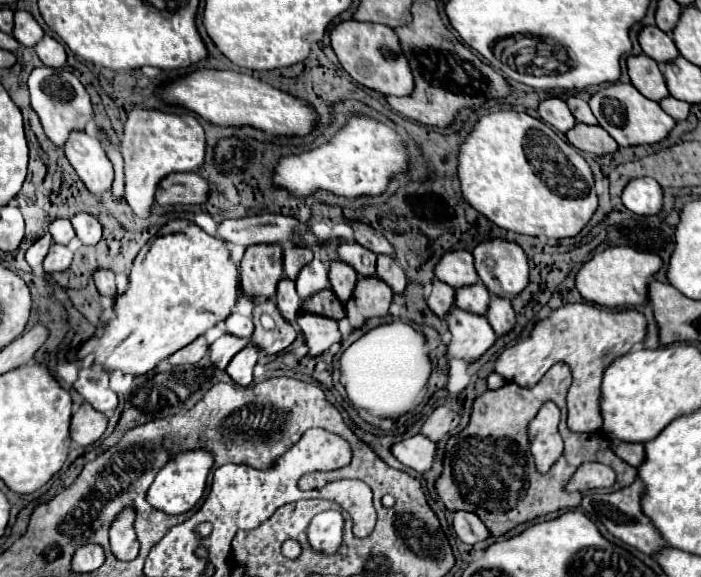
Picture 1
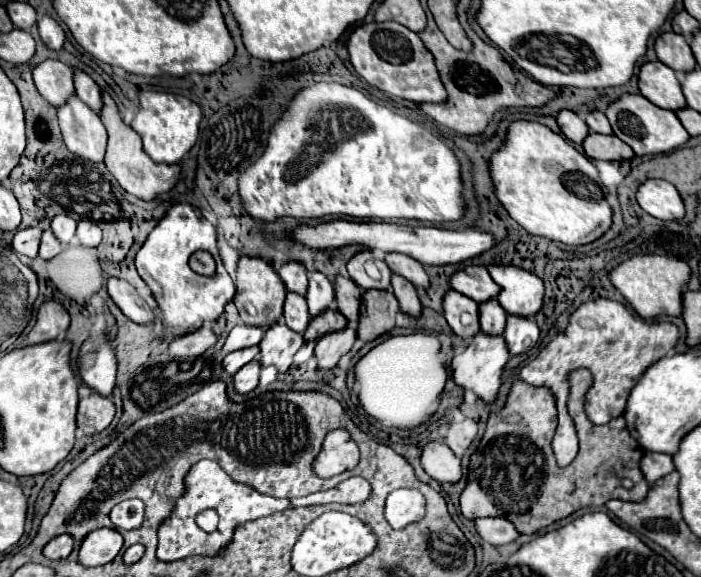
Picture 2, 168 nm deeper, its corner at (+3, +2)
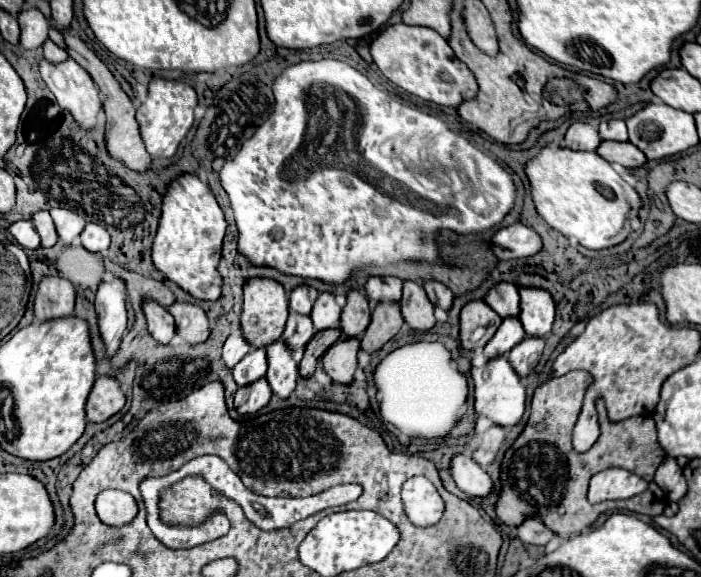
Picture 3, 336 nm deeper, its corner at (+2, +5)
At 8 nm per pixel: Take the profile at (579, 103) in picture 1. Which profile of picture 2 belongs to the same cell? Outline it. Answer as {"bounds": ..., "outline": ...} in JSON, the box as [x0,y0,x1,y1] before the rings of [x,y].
{"bounds":[584,109,612,135],"outline":[[[596,109],[590,111],[584,121],[590,127],[590,131],[594,131],[594,133],[606,133],[606,135],[612,133],[610,123],[608,123],[608,119],[606,119],[606,115],[602,111],[596,111]]]}

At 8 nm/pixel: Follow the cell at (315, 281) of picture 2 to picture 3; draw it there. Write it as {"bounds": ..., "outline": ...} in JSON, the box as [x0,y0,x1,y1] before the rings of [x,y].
{"bounds":[311,292,341,330],"outline":[[[329,292],[319,294],[319,298],[315,300],[315,306],[313,306],[313,312],[311,312],[315,330],[339,328],[339,316],[341,316],[341,308],[335,302],[333,294],[329,294]]]}

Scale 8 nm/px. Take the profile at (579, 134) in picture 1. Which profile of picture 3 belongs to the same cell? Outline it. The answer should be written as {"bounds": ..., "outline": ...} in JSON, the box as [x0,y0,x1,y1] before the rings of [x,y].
{"bounds":[597,140,647,168],"outline":[[[603,140],[601,146],[597,148],[599,156],[605,156],[605,160],[611,160],[611,164],[619,164],[625,168],[639,168],[643,164],[647,164],[647,156],[633,146],[631,142],[607,142]]]}

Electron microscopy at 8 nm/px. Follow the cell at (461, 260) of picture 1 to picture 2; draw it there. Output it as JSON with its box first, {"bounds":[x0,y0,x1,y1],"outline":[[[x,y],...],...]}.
{"bounds":[450,265,498,303],"outline":[[[468,265],[460,271],[456,271],[450,277],[450,287],[462,295],[468,295],[476,303],[482,303],[484,299],[492,299],[498,295],[498,287],[488,275],[486,267],[482,265]]]}

